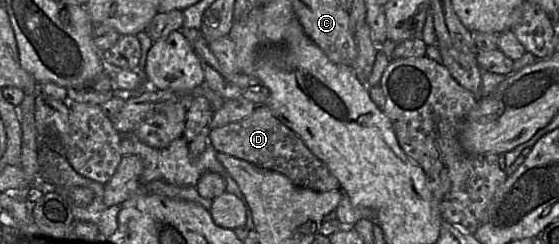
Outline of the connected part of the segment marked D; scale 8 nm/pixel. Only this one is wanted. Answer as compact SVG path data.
M256 105L252 114L243 120L209 129L208 140L217 152L279 172L287 176L297 187L317 192L340 189L339 181L327 166L312 153L293 130L273 114L267 105Z

